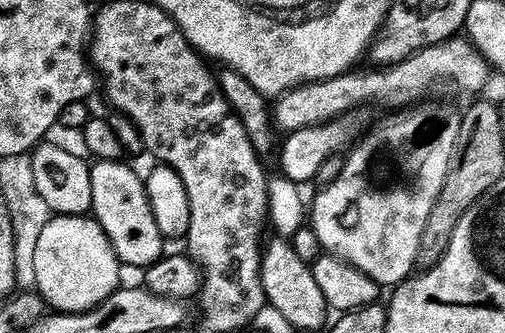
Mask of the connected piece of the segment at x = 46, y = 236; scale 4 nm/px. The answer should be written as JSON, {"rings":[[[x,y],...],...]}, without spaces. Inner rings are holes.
{"rings":[[[54,216],[49,225],[43,230],[42,237],[35,251],[35,288],[41,300],[48,309],[63,312],[65,316],[76,316],[88,312],[108,299],[119,287],[119,272],[113,262],[107,262],[103,258],[96,260],[95,265],[91,262],[83,262],[77,265],[77,250],[106,250],[110,251],[112,244],[107,238],[106,232],[95,218],[86,216]]]}

